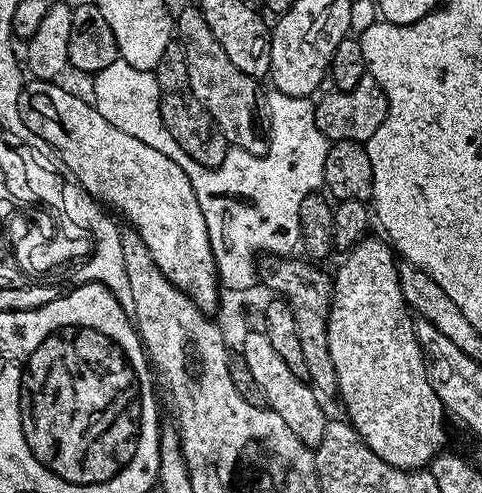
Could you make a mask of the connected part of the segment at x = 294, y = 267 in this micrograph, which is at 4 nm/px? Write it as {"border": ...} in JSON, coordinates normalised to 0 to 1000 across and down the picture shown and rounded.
{"border":[[[558,521],[539,535],[537,558],[554,580],[581,604],[600,613],[612,635],[612,661],[620,667],[620,702],[629,706],[629,724],[637,732],[639,775],[668,803],[701,799],[695,738],[687,732],[683,694],[678,692],[678,659],[683,629],[691,617],[691,576],[685,560],[664,550],[660,535],[631,523]]]}

